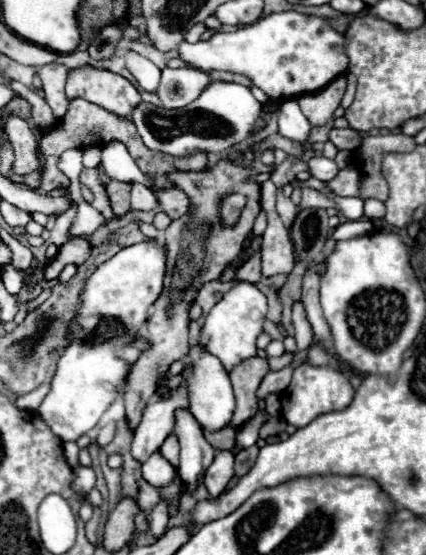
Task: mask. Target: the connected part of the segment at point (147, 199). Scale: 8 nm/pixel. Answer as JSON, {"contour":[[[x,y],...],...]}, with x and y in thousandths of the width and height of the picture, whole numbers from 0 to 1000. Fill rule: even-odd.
{"contour":[[[312,332],[308,339],[308,378],[369,378],[373,360],[359,342],[336,332]]]}

